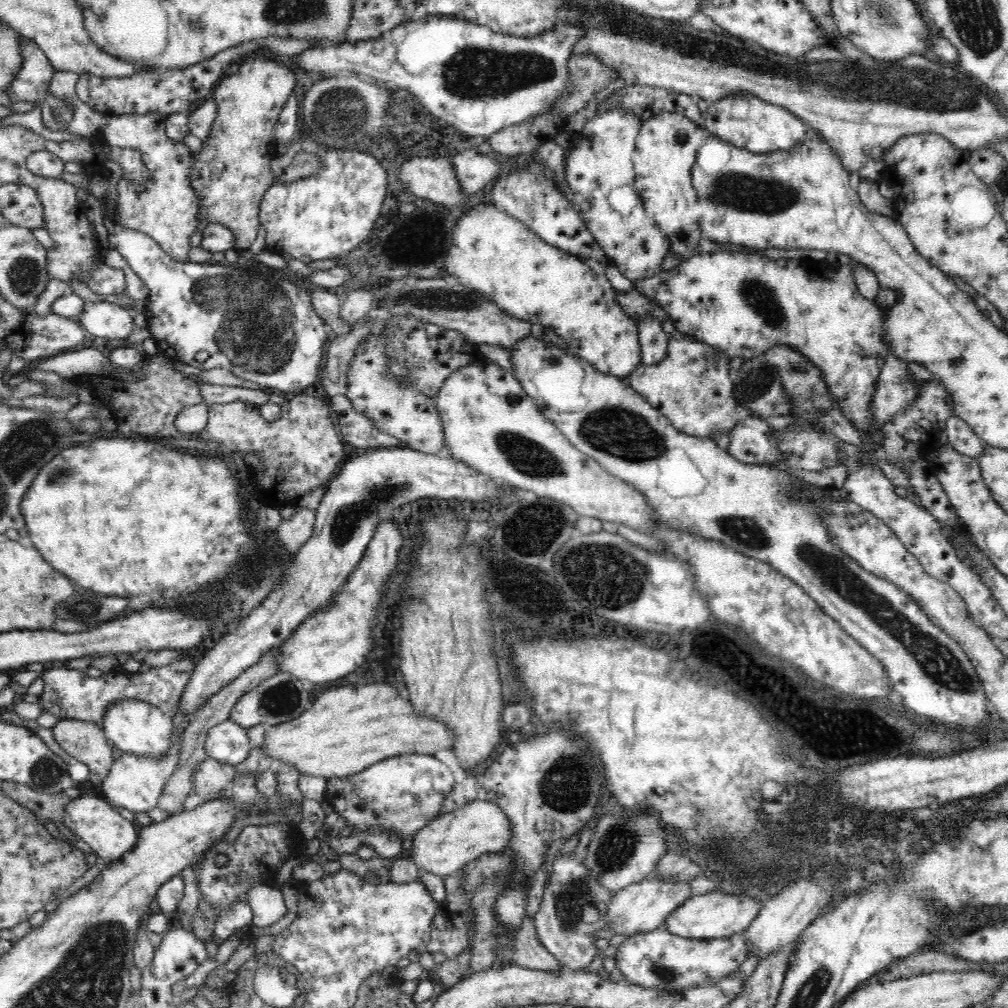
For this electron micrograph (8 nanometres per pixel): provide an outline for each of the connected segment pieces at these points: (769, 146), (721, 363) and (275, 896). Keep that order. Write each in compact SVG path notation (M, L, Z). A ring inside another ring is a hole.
M750 93L724 97L709 103L705 112L705 128L714 135L753 153L774 152L798 146L806 137L808 128L794 113L780 105L770 104Z
M676 329L673 330L673 335L668 338L668 356L660 362L660 364L654 365L645 365L644 363L640 363L628 377L628 382L631 388L638 392L653 408L660 410L662 414L667 417L674 428L680 430L686 434L694 435L697 437L710 437L710 434L715 434L718 431L730 432L732 429L736 428L738 424L740 424L740 419L742 415L748 415L747 411L740 409L740 404L736 403L736 399L734 399L734 378L730 377L730 358L729 356L724 356L723 352L720 352L717 348L710 346L709 344L704 344L698 340L695 340L692 336L688 336L687 334L682 334L678 332Z
M252 886L248 892L248 904L254 913L252 925L256 927L277 923L287 913L282 892L270 886Z

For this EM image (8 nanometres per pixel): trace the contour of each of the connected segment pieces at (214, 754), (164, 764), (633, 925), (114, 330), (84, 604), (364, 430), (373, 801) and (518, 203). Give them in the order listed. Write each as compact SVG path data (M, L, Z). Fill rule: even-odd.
M230 718L213 726L205 740L207 756L226 764L244 762L252 748L246 728L242 728Z
M174 728L171 734L171 747L164 756L152 757L122 753L118 760L112 763L108 776L101 783L101 794L110 806L127 808L131 812L148 812L157 806L158 799L164 790L166 782L175 771L181 752L181 735Z
M648 876L644 881L630 884L627 888L614 893L608 908L608 928L614 936L638 935L657 930L665 923L666 918L680 908L686 900L692 898L689 883L664 883L660 879Z
M108 301L84 305L76 319L87 332L98 338L126 340L132 330L136 328L133 312Z
M75 590L70 598L56 606L55 617L84 622L84 624L94 627L128 613L130 600L131 598L94 594L94 591L90 590L88 592Z
M345 395L333 397L331 400L332 410L338 417L341 440L347 447L350 444L349 451L402 447L400 440L376 429L376 425L370 419L354 410L354 406Z
M402 754L380 760L354 776L328 778L324 800L333 804L333 810L344 817L345 826L354 828L353 833L377 826L404 840L439 817L442 802L454 784L456 780L449 767L434 755Z
M510 168L510 174L499 176L493 182L492 202L501 211L536 233L544 242L555 245L559 249L572 255L585 255L597 260L603 268L608 265L608 258L604 249L596 242L594 235L585 225L581 213L571 200L566 198L552 179L552 175L546 172L534 174L533 172L518 172Z

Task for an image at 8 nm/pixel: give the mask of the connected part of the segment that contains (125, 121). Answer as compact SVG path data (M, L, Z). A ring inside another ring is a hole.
M158 112L110 114L102 135L110 146L138 150L151 175L145 184L140 185L125 177L119 180L116 186L116 203L120 227L140 231L152 237L174 260L188 262L190 236L198 226L197 213L200 208L200 199L195 195L195 189L190 182L194 155L182 141L171 141L168 138L166 120L167 117Z

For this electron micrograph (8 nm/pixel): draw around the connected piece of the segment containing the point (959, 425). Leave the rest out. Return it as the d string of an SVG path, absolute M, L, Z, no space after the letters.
M951 416L947 422L945 431L948 436L949 444L963 456L968 458L977 458L984 451L984 444L979 436L970 428L969 425L964 424L959 417Z

